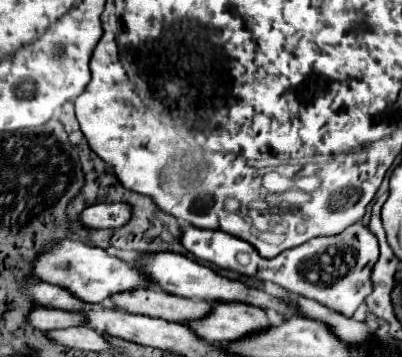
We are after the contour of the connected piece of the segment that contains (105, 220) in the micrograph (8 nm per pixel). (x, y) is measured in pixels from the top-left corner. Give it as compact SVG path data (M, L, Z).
M94 204L80 214L80 222L92 230L120 228L130 220L130 208L126 204Z

